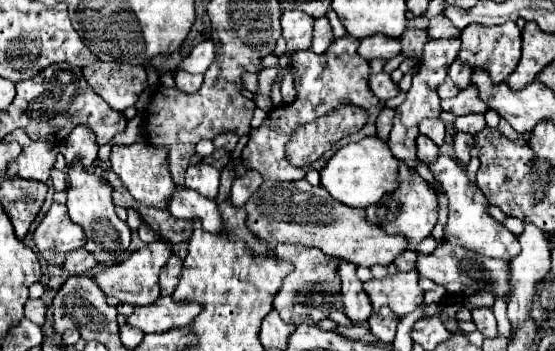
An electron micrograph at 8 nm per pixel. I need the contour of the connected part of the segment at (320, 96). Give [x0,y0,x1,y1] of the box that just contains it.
[241,34,385,180]

